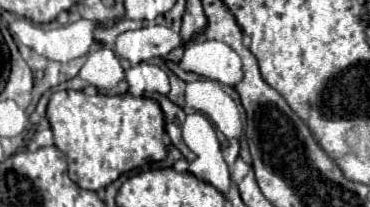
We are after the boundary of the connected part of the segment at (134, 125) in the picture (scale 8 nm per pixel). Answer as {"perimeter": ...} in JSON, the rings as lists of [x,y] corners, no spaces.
{"perimeter":[[[67,89],[53,93],[47,105],[47,119],[53,129],[55,145],[67,155],[69,177],[81,187],[97,191],[111,185],[123,173],[167,157],[163,143],[165,117],[157,101],[125,95],[85,95]]]}

